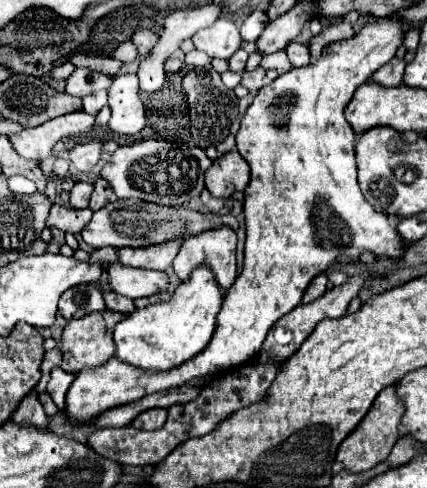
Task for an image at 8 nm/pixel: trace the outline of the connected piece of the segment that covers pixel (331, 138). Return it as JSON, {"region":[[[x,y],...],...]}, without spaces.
{"region":[[[395,16],[383,22],[371,22],[365,24],[365,28],[355,38],[325,46],[325,52],[319,60],[313,60],[303,68],[291,68],[257,92],[237,132],[237,150],[251,168],[251,182],[245,188],[243,202],[245,260],[241,274],[223,298],[223,306],[217,316],[217,328],[213,340],[209,342],[209,348],[205,348],[197,360],[189,360],[189,364],[181,364],[181,368],[173,368],[173,372],[141,372],[141,368],[133,368],[133,364],[123,364],[123,360],[117,360],[117,356],[109,358],[103,366],[81,370],[67,392],[65,412],[71,420],[89,422],[113,406],[129,404],[155,392],[179,388],[195,378],[213,376],[223,368],[233,368],[249,362],[259,354],[273,324],[281,316],[289,314],[295,306],[299,306],[305,288],[317,274],[327,272],[337,264],[343,266],[357,262],[361,250],[385,254],[389,258],[401,256],[403,244],[397,230],[391,228],[389,218],[377,212],[359,190],[355,166],[355,132],[345,120],[345,108],[357,86],[367,82],[373,72],[387,64],[401,44],[403,24]]]}

